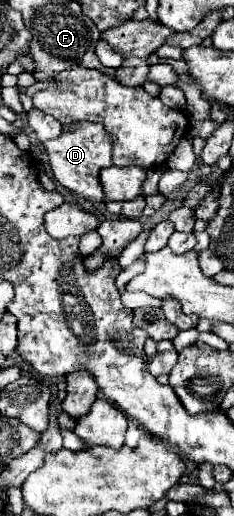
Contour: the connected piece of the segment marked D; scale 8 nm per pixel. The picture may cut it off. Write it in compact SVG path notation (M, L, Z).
M74 121L70 125L62 127L62 135L58 139L48 139L42 145L46 149L54 179L62 187L70 189L72 193L76 193L80 197L88 197L92 201L104 201L98 173L102 167L112 165L112 139L110 139L110 135L106 135L106 129L102 127L102 123Z

